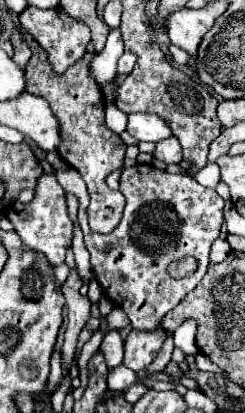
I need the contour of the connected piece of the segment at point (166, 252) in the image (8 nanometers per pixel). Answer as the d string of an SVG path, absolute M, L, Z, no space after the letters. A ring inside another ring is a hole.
M137 163L133 167L125 167L119 177L119 191L125 195L125 201L127 201L121 223L109 235L99 235L99 233L93 233L87 223L89 193L87 193L87 187L85 187L81 175L75 169L71 169L71 171L57 171L55 177L59 179L59 185L65 189L65 193L71 193L79 199L79 225L83 229L85 245L91 255L91 269L95 273L95 279L101 283L103 293L113 303L119 303L119 307L127 313L131 327L135 331L155 331L157 327L161 327L161 321L167 315L167 311L173 309L181 301L181 297L187 295L187 291L193 291L207 271L211 243L219 237L219 229L223 225L223 205L225 205L223 199L215 193L215 189L199 185L189 175L173 175L173 173L161 171L153 165ZM105 245L111 245L109 253L103 251ZM185 255L191 255L197 259L197 263L199 263L197 271L185 279L171 279L167 273L167 265Z

